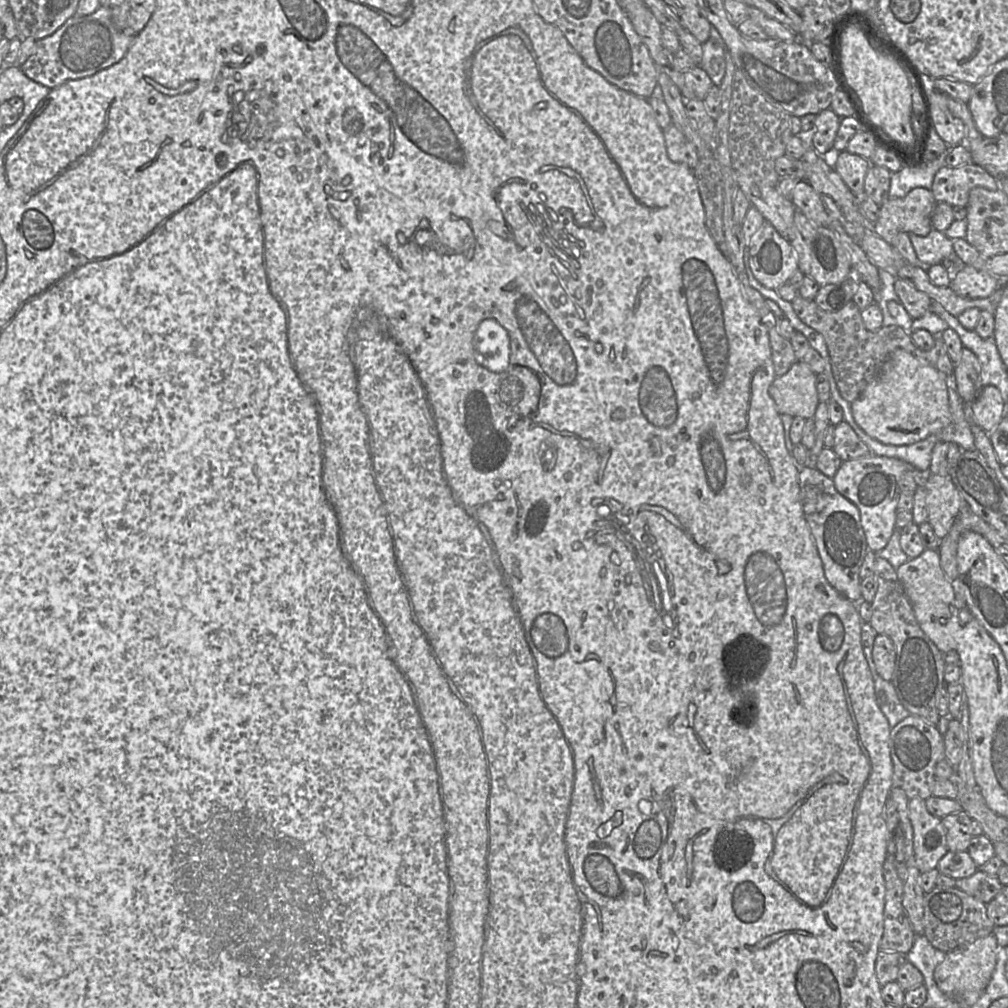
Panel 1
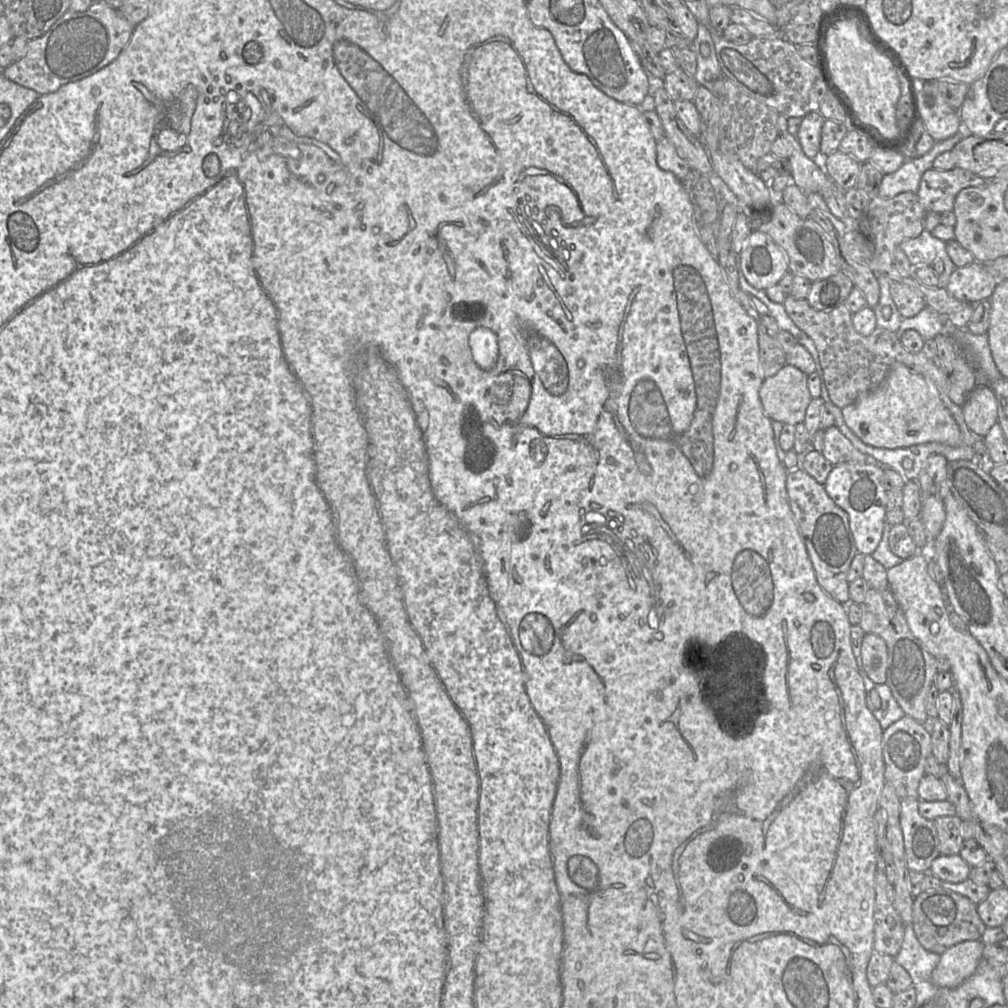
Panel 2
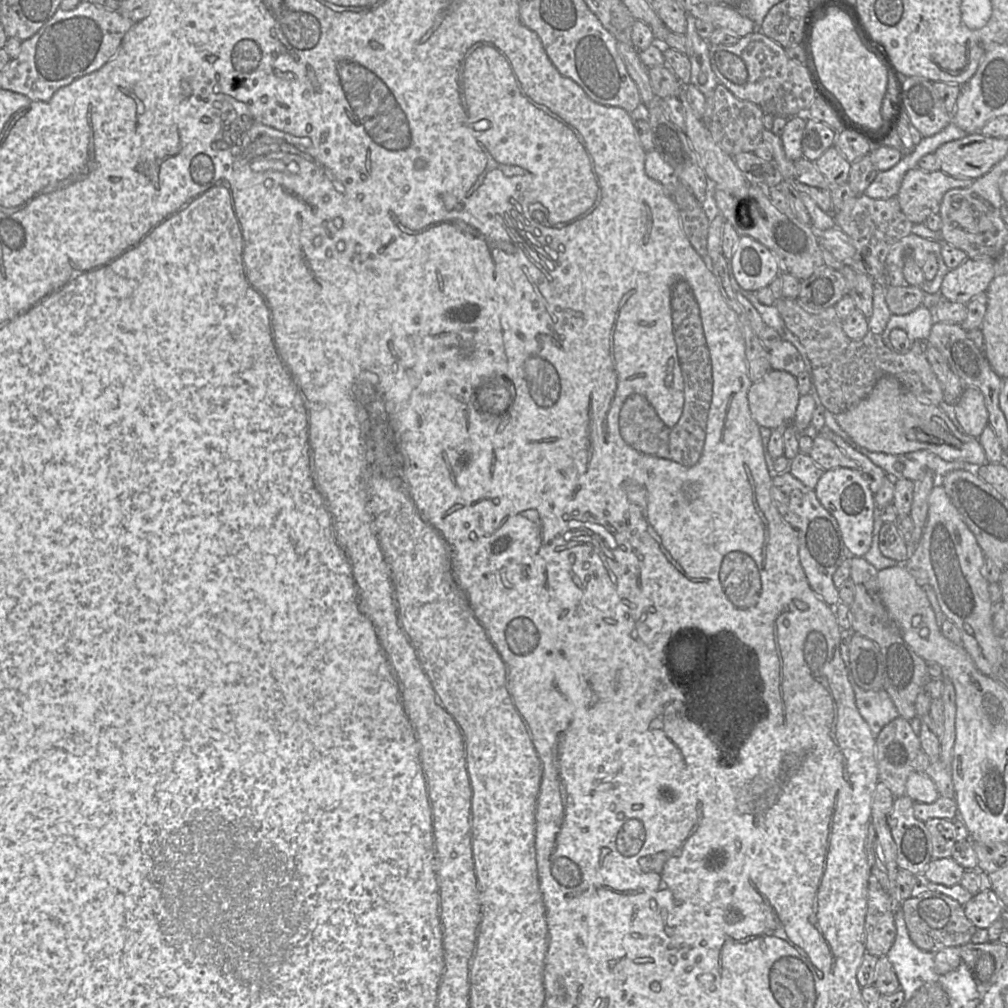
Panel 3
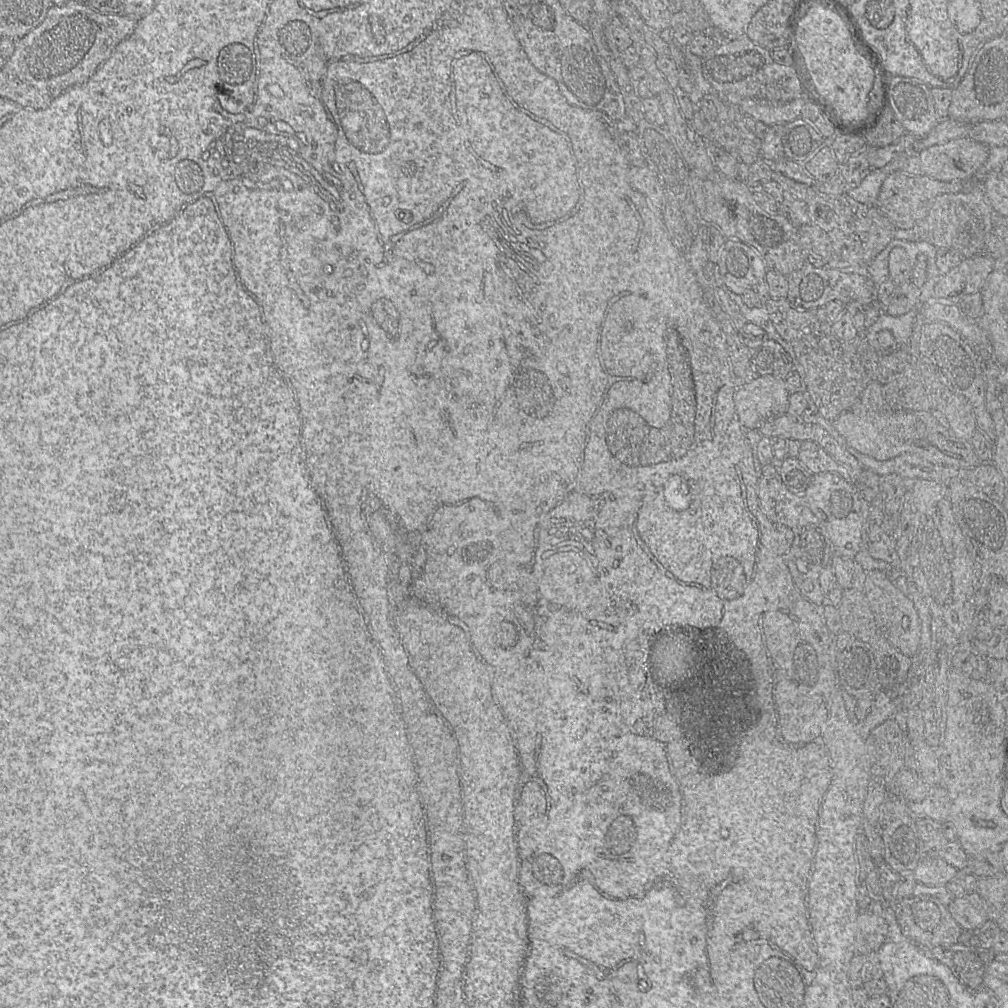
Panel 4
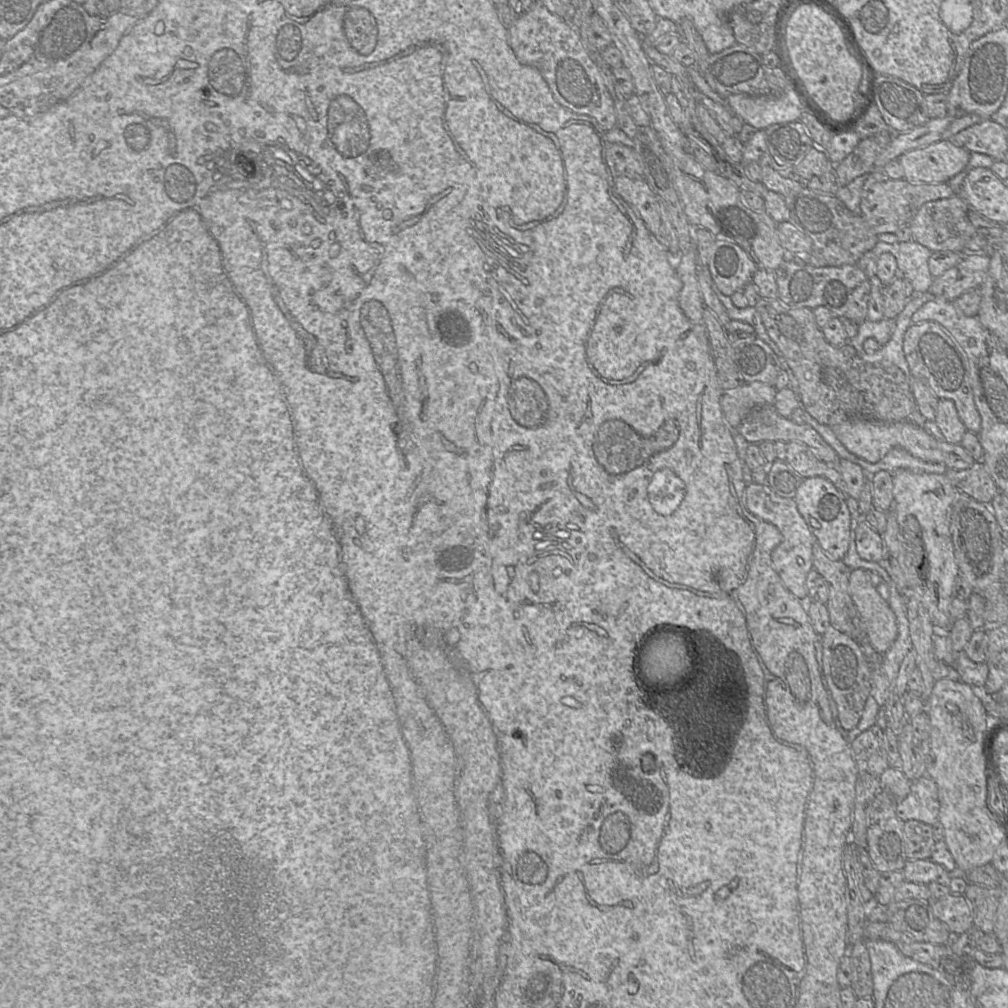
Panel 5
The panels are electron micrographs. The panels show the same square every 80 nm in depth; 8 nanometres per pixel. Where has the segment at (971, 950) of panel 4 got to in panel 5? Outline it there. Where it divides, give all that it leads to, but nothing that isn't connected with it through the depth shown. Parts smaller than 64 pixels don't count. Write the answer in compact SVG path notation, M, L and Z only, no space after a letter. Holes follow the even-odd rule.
M905 942L899 944L901 952L908 958L926 964L942 972L959 987L969 987L973 980L973 966L979 964L969 955L957 954L947 944Z

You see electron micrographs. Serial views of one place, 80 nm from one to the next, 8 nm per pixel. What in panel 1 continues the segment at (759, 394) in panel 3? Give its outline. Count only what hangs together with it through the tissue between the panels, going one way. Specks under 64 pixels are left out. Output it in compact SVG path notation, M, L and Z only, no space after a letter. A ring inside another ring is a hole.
M795 362L769 388L780 415L813 419L820 402L816 389L816 374L804 362Z

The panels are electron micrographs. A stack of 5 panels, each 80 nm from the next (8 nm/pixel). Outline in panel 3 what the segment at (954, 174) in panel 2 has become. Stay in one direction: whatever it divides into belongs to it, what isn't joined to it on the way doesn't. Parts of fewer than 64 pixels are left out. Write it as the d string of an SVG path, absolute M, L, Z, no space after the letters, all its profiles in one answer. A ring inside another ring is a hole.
M909 170L900 185L896 198L907 219L915 224L939 213L943 196L950 190L971 186L974 180L955 178L940 170Z

